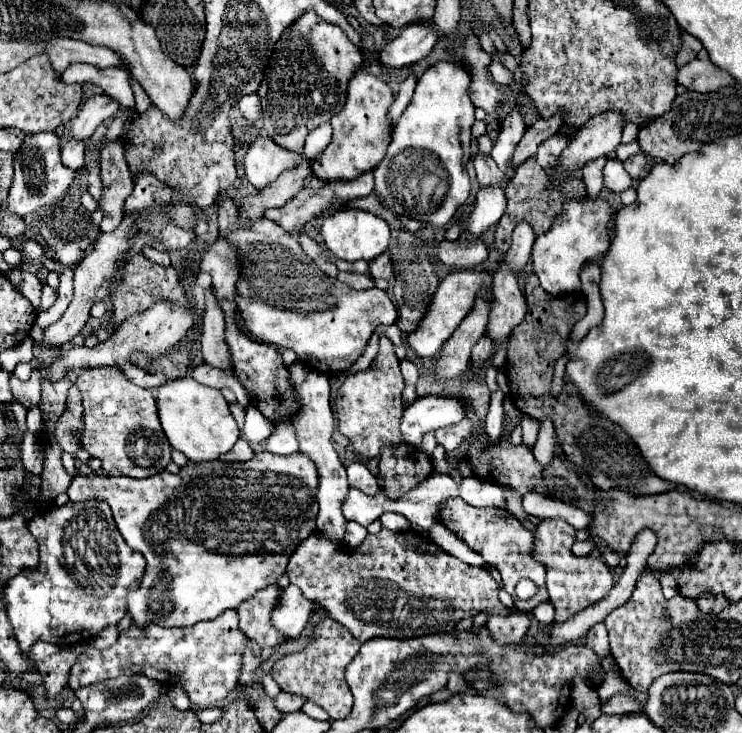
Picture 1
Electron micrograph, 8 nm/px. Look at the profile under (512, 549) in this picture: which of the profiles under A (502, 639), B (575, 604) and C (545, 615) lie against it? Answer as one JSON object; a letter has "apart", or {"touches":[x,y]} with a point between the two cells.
{"A":{"touches":[524,612]},"B":{"touches":[541,564]},"C":{"touches":[537,605]}}

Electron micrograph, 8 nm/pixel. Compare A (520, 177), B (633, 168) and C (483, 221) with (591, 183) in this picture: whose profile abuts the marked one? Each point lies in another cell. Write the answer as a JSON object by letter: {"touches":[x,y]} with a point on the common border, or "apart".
{"A":{"touches":[585,187]},"B":"apart","C":"apart"}

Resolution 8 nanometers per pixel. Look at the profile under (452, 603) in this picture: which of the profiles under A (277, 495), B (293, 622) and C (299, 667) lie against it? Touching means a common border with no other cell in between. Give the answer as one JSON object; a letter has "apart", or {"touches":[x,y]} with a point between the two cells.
{"A":{"touches":[295,549]},"B":{"touches":[303,595]},"C":{"touches":[345,628]}}

